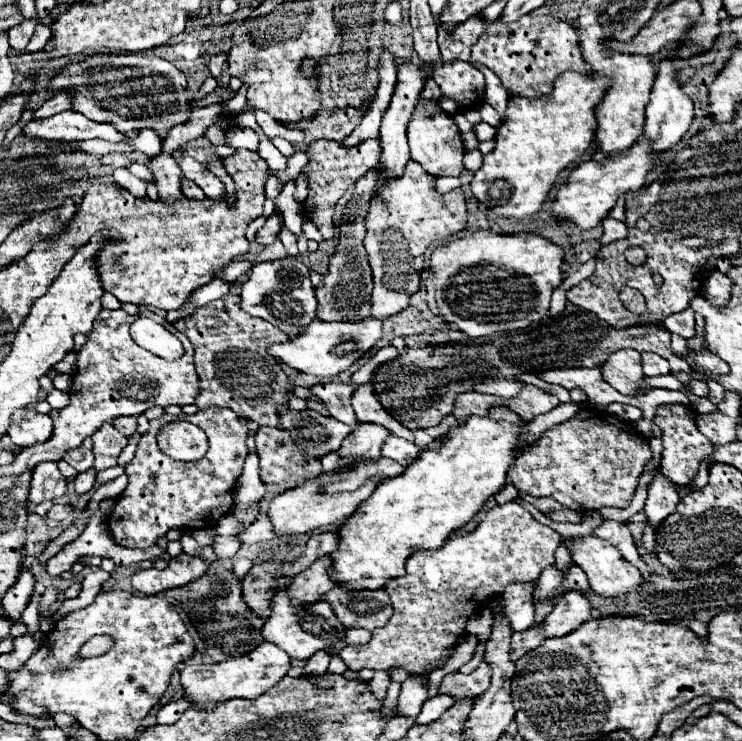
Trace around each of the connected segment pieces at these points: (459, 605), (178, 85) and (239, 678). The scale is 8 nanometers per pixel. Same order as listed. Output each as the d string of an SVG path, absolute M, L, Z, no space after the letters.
M509 501L505 505L495 505L483 521L477 525L475 531L463 535L463 537L449 537L447 543L441 549L429 551L421 549L415 551L405 565L405 575L393 577L387 581L385 591L391 597L393 603L393 615L387 623L387 627L379 627L373 631L373 637L365 645L345 645L339 651L339 657L345 661L345 665L351 671L357 669L405 669L411 673L429 675L435 669L445 667L449 661L453 647L461 641L461 637L467 635L465 625L469 617L483 609L491 599L499 597L507 585L511 583L527 583L535 581L541 573L541 569L555 563L555 549L561 543L561 535L555 533L551 527L539 523L521 501Z
M107 53L91 55L81 63L69 63L49 81L49 97L67 91L71 95L73 111L83 113L91 121L107 121L117 125L127 137L137 135L139 129L155 129L161 137L177 125L191 117L191 105L187 99L187 79L169 61L147 55L125 55Z
M261 643L255 651L241 657L225 659L221 663L187 663L187 667L181 671L181 685L185 689L185 697L191 699L195 707L213 707L215 703L231 697L255 699L267 689L275 687L289 669L291 659L285 655L283 649L273 643Z

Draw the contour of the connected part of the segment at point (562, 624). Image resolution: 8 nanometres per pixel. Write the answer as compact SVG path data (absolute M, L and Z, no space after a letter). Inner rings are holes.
M565 591L543 621L543 633L545 637L561 637L587 619L591 619L591 603L587 603L587 595L581 591Z

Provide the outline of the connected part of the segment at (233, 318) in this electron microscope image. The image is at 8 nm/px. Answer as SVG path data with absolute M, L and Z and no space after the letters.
M231 293L199 307L191 317L175 321L173 327L185 333L195 347L195 367L201 381L199 407L229 407L239 417L257 425L279 427L279 409L287 403L289 379L283 373L283 365L271 359L269 347L289 339L283 331L265 319L247 315L239 307L239 297Z

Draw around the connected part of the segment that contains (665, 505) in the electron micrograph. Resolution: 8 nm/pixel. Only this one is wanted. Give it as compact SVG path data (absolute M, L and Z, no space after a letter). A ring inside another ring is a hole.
M655 471L647 487L647 501L645 501L647 521L653 527L657 527L667 515L675 511L677 503L679 503L677 487L663 475L663 471Z

